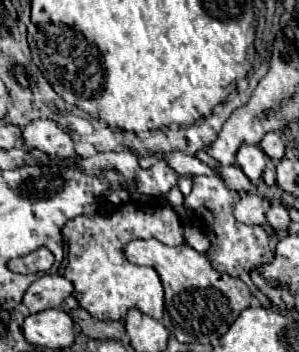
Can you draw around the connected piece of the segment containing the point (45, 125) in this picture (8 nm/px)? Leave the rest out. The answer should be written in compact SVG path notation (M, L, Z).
M34 120L24 130L24 144L28 148L38 148L46 154L58 156L58 158L74 158L74 138L70 130L62 128L54 120Z

